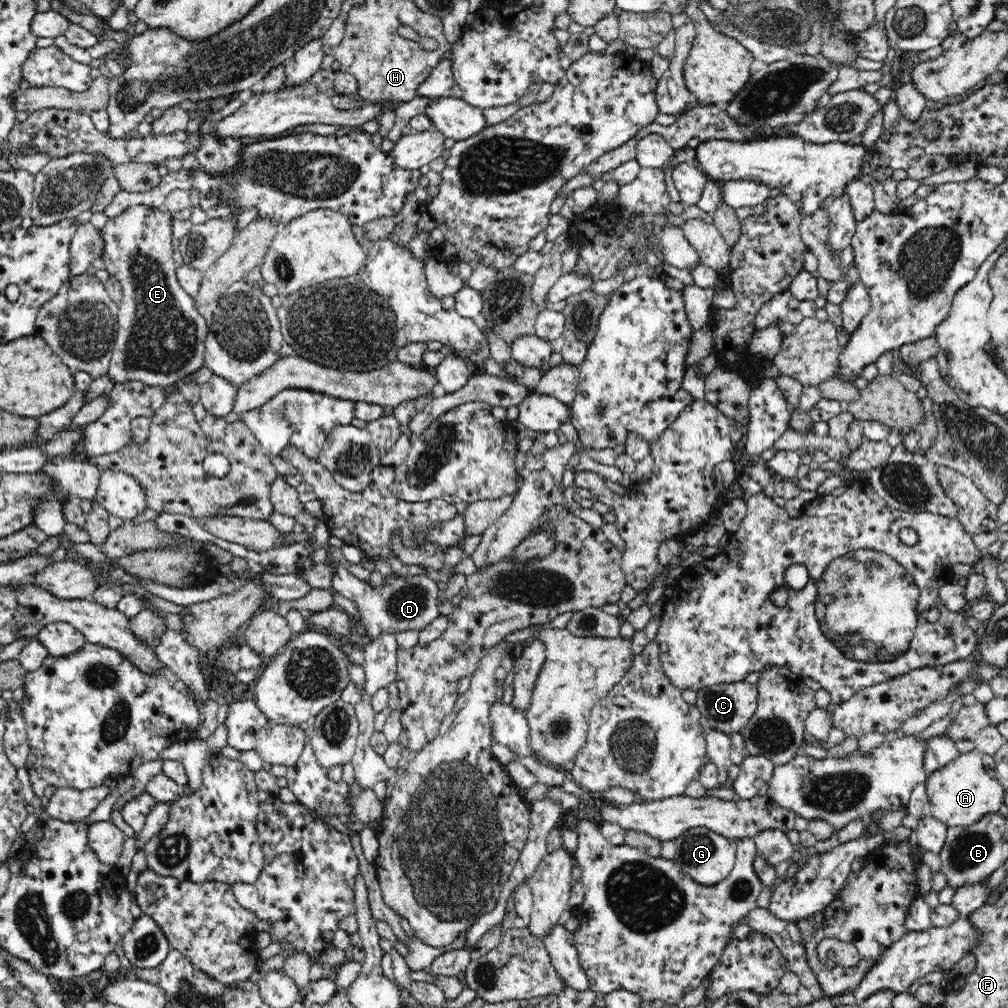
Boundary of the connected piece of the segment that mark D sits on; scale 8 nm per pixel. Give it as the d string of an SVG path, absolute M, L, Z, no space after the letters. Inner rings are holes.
M326 550L326 552L327 559L324 564L332 567L331 586L333 590L355 602L362 618L362 624L369 632L368 640L376 639L379 636L379 632L388 631L389 629L392 629L394 632L406 630L420 631L432 622L432 618L436 618L440 614L438 602L436 601L440 591L436 582L428 578L427 575L404 579L394 577L391 579L391 583L373 588L370 583L367 584L359 580L346 567L335 561L332 551Z

